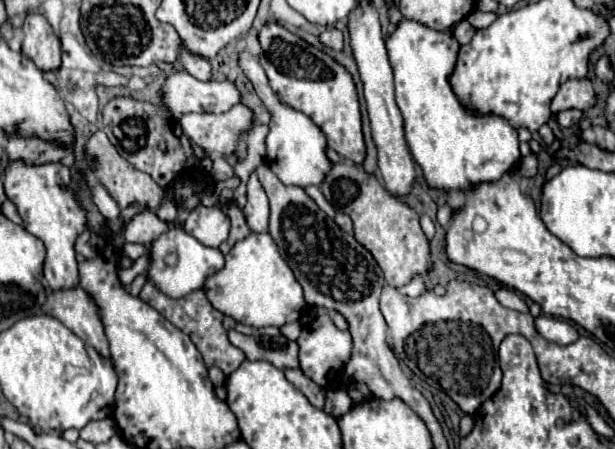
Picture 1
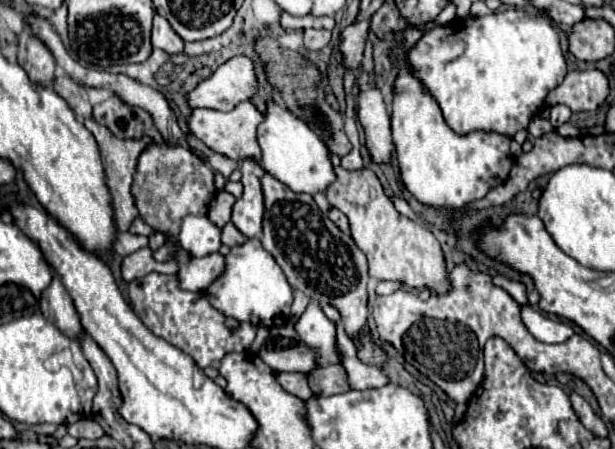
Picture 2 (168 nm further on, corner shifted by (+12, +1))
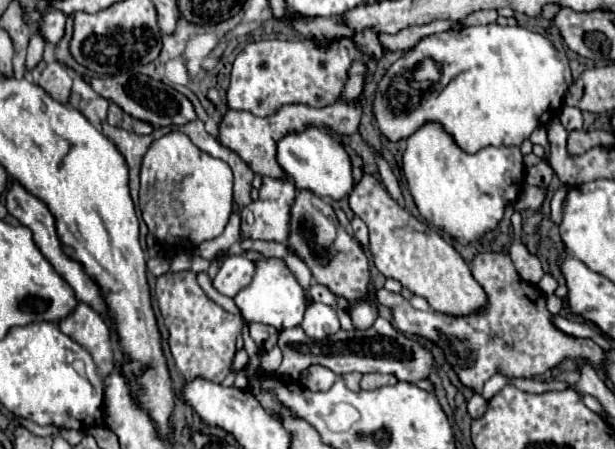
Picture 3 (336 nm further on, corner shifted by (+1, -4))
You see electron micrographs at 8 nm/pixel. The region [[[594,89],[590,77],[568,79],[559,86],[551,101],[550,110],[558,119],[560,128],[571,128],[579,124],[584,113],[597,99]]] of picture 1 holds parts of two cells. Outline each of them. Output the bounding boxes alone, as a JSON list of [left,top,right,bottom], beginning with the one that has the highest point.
[[550,77,597,115],[555,109,584,128]]

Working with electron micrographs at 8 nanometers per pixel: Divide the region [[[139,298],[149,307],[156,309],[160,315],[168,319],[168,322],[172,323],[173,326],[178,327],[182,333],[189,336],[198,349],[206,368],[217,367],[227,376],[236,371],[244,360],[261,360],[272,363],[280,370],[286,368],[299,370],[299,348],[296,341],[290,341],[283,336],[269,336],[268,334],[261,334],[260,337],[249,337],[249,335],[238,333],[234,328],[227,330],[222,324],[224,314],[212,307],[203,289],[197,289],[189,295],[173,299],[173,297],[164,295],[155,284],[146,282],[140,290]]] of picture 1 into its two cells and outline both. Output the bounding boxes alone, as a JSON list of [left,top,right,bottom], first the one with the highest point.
[[139,282,246,376],[227,328,299,370]]

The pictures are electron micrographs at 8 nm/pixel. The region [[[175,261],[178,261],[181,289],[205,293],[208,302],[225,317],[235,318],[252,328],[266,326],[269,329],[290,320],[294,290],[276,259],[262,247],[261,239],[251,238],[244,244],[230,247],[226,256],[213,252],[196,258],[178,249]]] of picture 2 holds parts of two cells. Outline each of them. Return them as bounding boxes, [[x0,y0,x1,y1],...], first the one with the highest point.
[[205,238,293,329],[175,249,225,293]]

